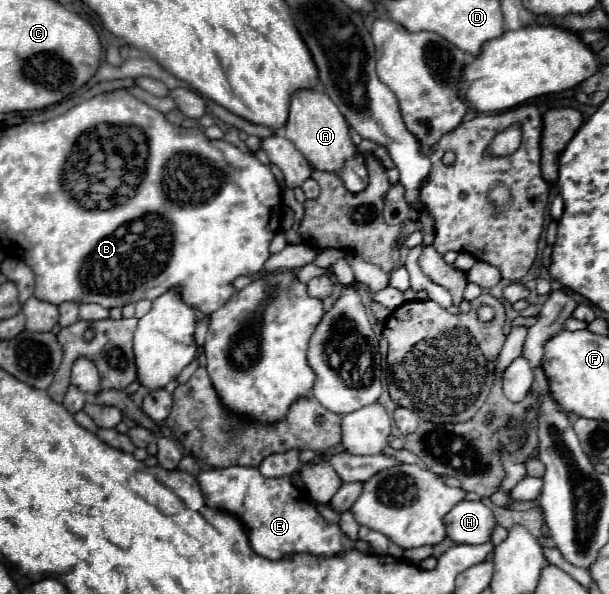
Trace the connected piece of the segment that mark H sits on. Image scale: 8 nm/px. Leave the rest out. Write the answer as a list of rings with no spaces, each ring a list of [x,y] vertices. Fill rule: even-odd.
[[[458,502],[446,516],[446,536],[456,544],[482,544],[496,526],[492,512],[478,502]]]

